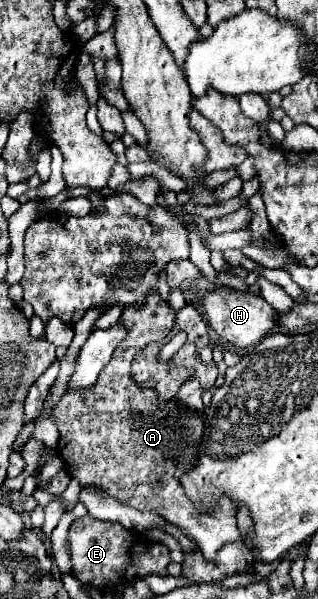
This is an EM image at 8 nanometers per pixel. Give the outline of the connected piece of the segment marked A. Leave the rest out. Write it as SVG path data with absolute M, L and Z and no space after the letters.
M156 290L148 294L148 302L142 304L142 308L124 308L122 318L126 320L128 336L116 348L100 380L96 380L92 388L80 390L80 396L68 388L52 410L60 432L56 452L82 488L92 486L100 494L140 512L164 512L166 522L178 526L180 532L200 548L204 560L214 560L220 546L240 542L242 534L236 528L236 510L228 496L218 498L214 512L202 514L196 512L192 500L184 496L184 488L180 486L180 476L198 464L204 414L182 406L176 398L164 404L152 388L136 386L130 374L134 354L150 340L168 336L174 326L174 316L176 312L164 304Z

